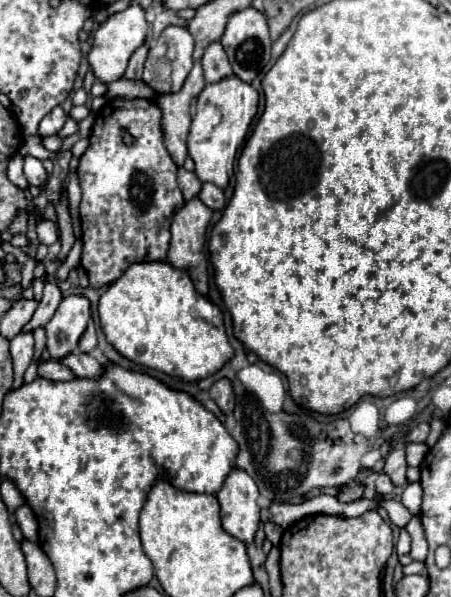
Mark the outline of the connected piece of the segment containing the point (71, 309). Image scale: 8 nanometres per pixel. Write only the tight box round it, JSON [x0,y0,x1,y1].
[45,296,89,360]

